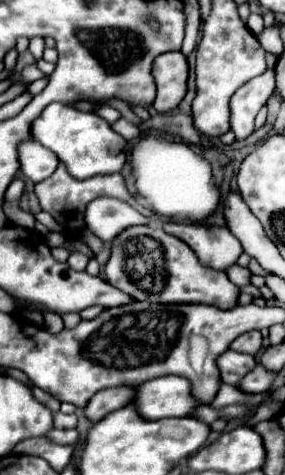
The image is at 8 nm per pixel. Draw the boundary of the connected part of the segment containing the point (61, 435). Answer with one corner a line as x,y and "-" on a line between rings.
68,429
68,431
50,431
48,435
50,439
54,439
54,443
76,443
78,441
78,431
76,429

